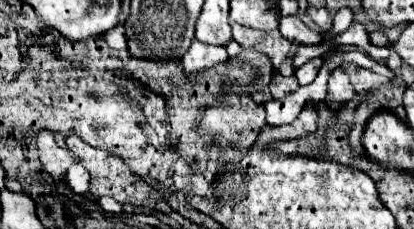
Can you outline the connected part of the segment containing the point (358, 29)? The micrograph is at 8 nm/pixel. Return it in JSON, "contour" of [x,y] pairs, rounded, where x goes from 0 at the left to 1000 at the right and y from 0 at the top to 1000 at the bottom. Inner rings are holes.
{"contour":[[[853,96],[829,148],[814,157],[814,183],[819,192],[857,192],[867,201],[872,218],[882,218],[891,245],[908,266],[925,266],[940,249],[940,218],[930,205],[911,205],[891,183],[891,148],[882,140],[882,114],[877,105],[862,105]]]}

